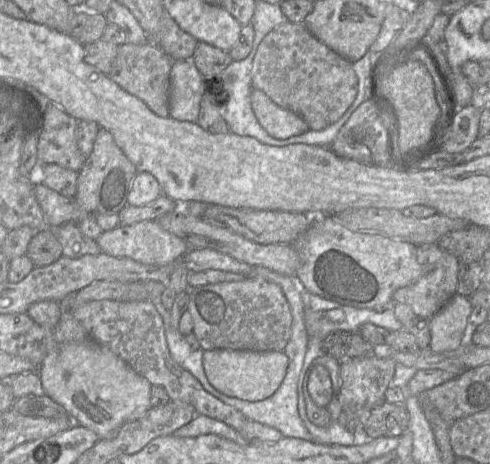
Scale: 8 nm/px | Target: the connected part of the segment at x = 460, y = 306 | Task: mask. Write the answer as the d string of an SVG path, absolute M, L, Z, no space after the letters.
M455 294L429 319L430 349L440 353L459 348L467 340L468 319L473 309L469 298Z

